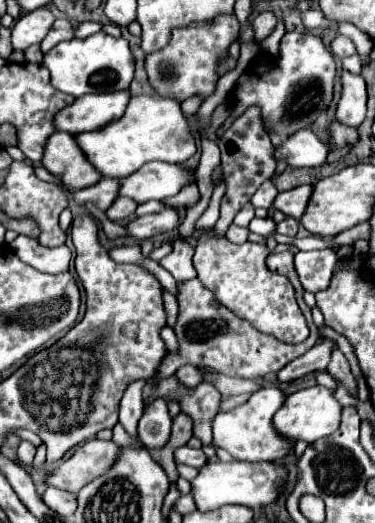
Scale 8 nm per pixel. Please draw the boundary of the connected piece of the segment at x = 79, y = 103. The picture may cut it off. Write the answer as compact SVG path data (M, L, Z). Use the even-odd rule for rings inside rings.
M129 89L117 93L103 93L103 95L83 95L75 99L73 105L61 109L55 115L57 131L67 133L85 133L101 129L113 121L117 121L131 99Z

